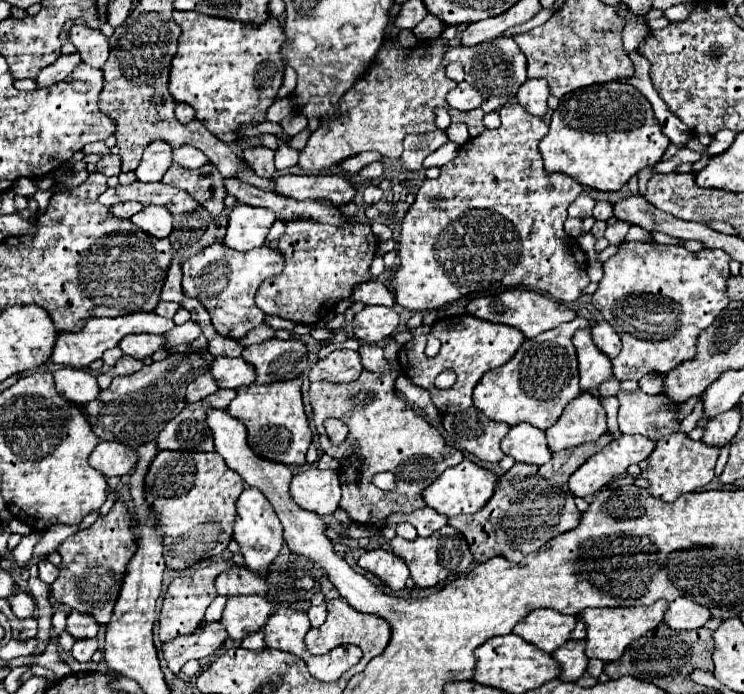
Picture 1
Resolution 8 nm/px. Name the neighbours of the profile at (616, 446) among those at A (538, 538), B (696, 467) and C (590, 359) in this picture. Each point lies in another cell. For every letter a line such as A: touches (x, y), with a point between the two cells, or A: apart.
A: touches (582, 464)
B: touches (653, 450)
C: apart

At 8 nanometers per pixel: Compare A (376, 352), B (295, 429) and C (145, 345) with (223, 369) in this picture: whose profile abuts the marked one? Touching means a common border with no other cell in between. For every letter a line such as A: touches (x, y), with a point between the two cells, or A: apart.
A: apart
B: touches (245, 386)
C: apart

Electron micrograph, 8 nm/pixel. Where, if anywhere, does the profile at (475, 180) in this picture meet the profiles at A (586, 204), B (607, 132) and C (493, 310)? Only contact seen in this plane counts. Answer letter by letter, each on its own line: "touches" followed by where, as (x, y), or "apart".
A: touches (572, 202)
B: touches (554, 172)
C: touches (527, 289)

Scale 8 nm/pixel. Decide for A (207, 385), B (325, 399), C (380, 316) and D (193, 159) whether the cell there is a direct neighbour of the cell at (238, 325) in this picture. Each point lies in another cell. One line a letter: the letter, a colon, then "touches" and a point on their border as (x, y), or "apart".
A: apart
B: apart
C: apart
D: apart

